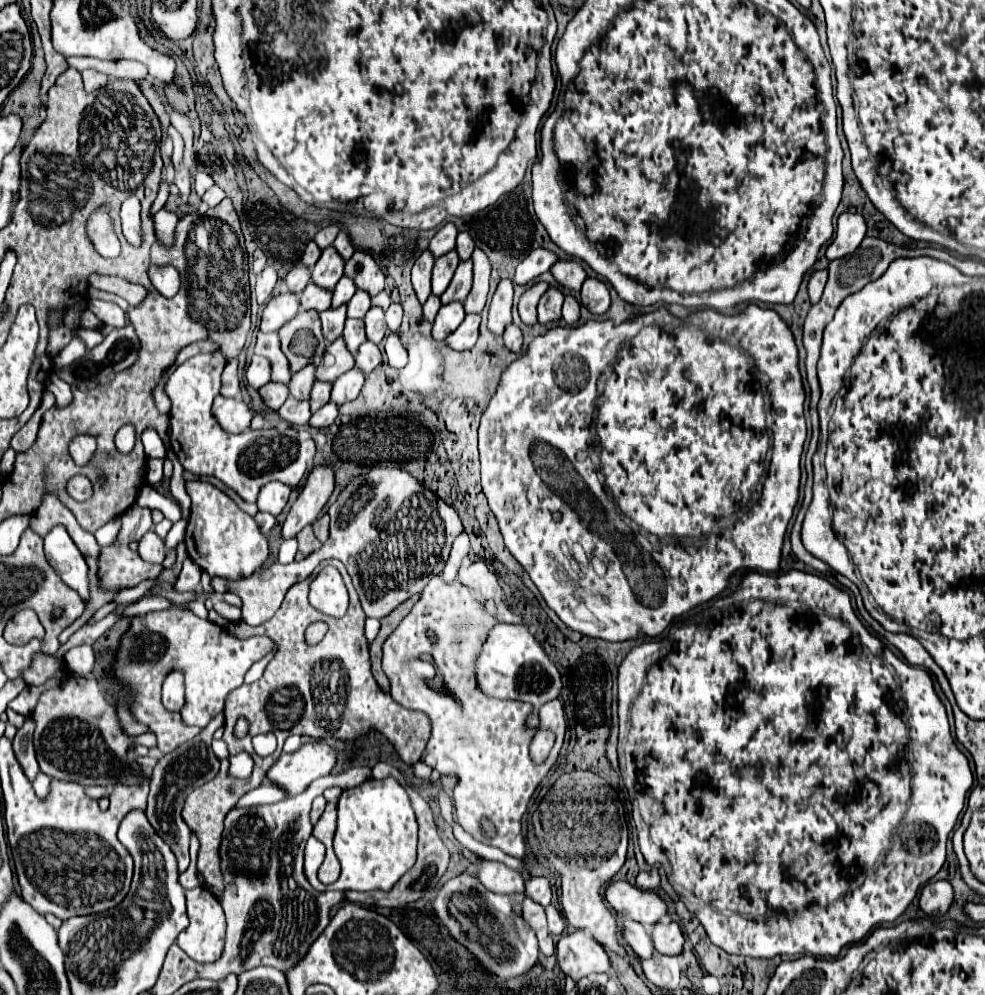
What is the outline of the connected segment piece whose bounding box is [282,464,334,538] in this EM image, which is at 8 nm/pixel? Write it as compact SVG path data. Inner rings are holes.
M326 464L314 466L304 482L304 488L300 490L296 502L288 512L288 518L282 526L282 538L292 538L304 526L312 524L320 516L322 508L326 506L332 490L334 490L332 466L326 466Z

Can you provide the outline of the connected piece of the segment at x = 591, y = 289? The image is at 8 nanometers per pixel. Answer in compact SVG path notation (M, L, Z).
M586 278L580 290L580 300L592 314L604 314L610 306L608 286L598 278Z

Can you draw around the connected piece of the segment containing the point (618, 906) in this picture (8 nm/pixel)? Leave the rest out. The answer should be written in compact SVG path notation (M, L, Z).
M610 882L606 900L618 914L644 926L654 926L668 914L668 904L656 892L640 890L628 882Z

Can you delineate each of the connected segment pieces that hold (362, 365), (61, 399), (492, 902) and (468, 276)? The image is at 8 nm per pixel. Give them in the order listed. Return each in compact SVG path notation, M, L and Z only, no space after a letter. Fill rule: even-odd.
M364 342L356 354L356 366L364 372L364 374L370 374L378 364L382 362L382 354L380 354L380 348L374 344L374 342Z
M50 374L48 382L46 382L46 388L56 396L56 404L58 404L58 406L66 406L66 404L72 400L72 390L70 390L70 386L68 386L62 378L58 378L56 374Z
M456 876L438 890L438 898L434 902L438 918L448 926L450 934L476 958L482 966L498 978L514 978L528 972L538 962L538 940L532 928L512 914L512 904L522 902L524 896L530 896L534 902L548 906L552 900L552 886L548 878L532 878L526 882L526 890L522 894L494 894L486 890L478 878L474 876Z
M462 260L458 264L458 268L456 268L456 274L454 274L450 286L440 296L440 300L442 300L442 304L454 302L454 300L464 302L468 292L470 292L470 288L472 288L472 260Z

